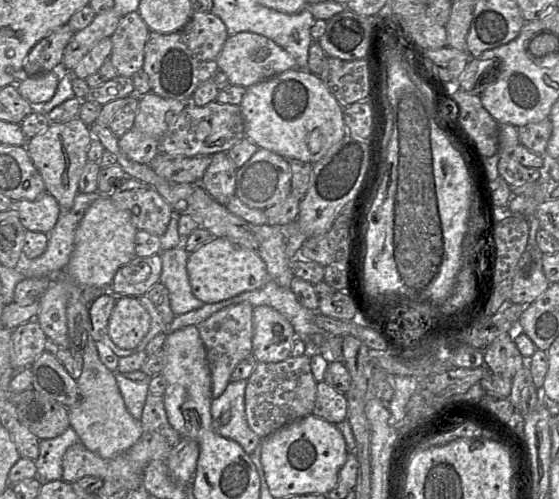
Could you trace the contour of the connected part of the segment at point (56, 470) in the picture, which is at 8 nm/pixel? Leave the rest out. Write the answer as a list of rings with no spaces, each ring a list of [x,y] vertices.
[[[70,426],[62,434],[51,439],[39,440],[39,455],[34,461],[37,477],[42,482],[62,479],[62,460],[66,450],[80,442],[75,430]]]

